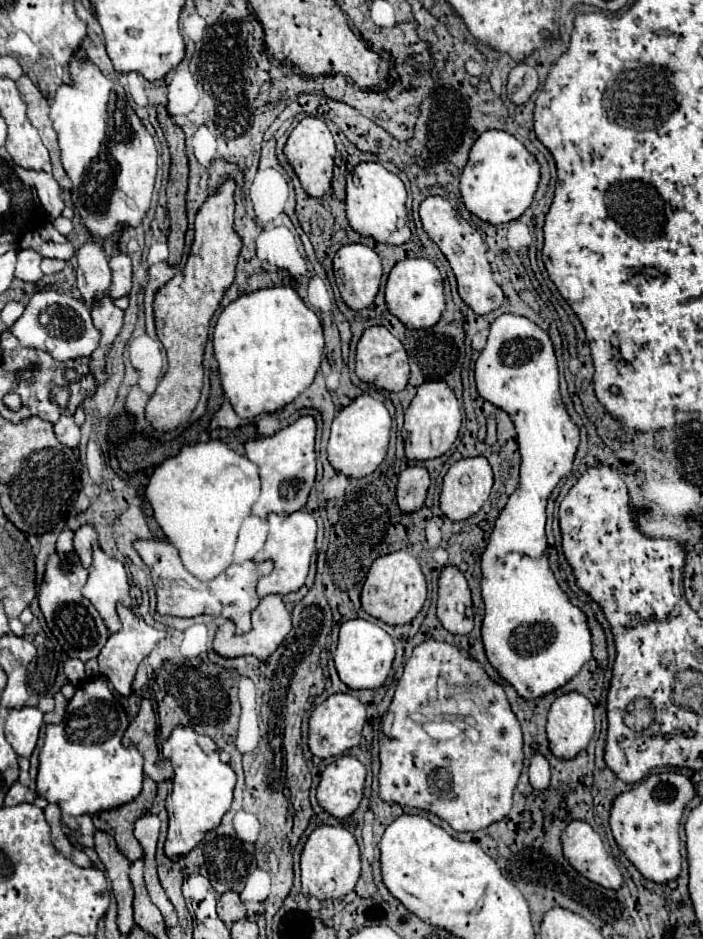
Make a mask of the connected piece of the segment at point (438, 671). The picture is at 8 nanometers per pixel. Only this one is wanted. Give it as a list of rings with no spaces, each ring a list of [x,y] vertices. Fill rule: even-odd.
[[[429,639],[421,645],[417,645],[409,657],[409,661],[405,663],[405,673],[403,677],[399,679],[397,683],[397,689],[395,689],[395,697],[389,705],[389,711],[395,715],[393,719],[393,727],[389,733],[383,735],[381,739],[381,771],[379,771],[379,795],[381,799],[389,801],[389,803],[399,803],[399,805],[407,805],[407,807],[415,807],[415,809],[423,809],[423,811],[431,811],[435,813],[437,817],[441,817],[443,821],[447,821],[455,831],[479,831],[483,827],[489,827],[491,823],[495,821],[501,821],[503,817],[507,817],[507,813],[511,811],[511,799],[513,799],[513,791],[515,791],[515,785],[519,781],[519,773],[521,773],[521,763],[523,763],[523,735],[521,735],[521,727],[519,727],[519,721],[517,717],[513,715],[511,707],[509,707],[509,701],[507,701],[507,695],[505,695],[505,689],[495,683],[483,669],[483,665],[473,659],[467,651],[451,645],[451,643],[445,643],[445,641],[435,641],[435,639]],[[413,713],[419,713],[419,715],[455,715],[455,717],[463,717],[463,719],[473,719],[475,723],[475,729],[479,731],[479,739],[477,741],[469,741],[465,735],[459,737],[459,739],[465,739],[465,741],[435,741],[431,739],[421,723],[415,723],[411,719]]]

